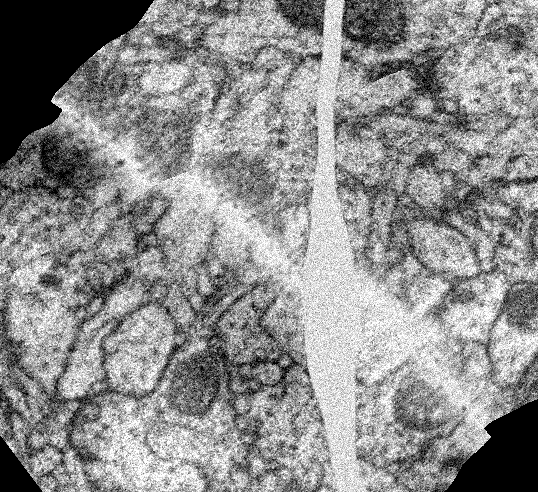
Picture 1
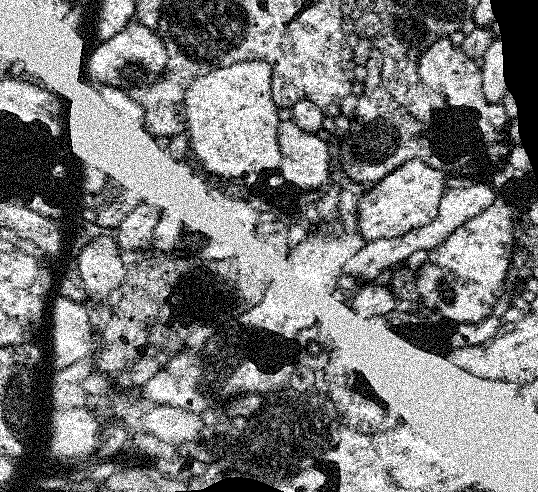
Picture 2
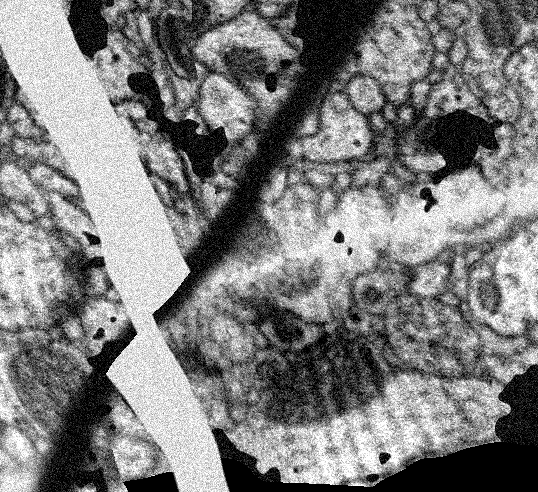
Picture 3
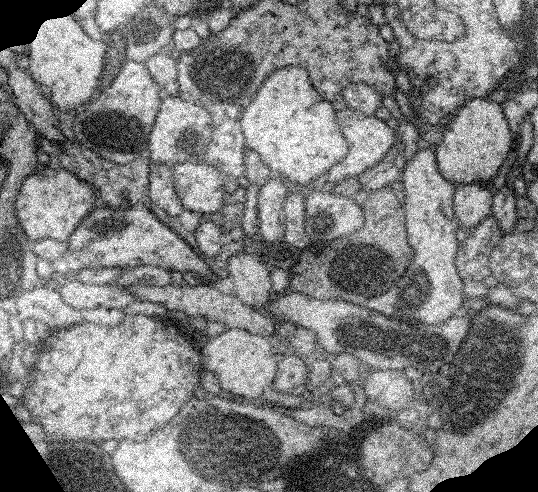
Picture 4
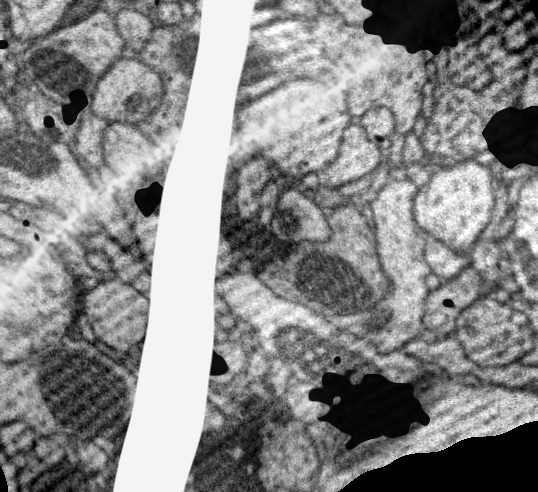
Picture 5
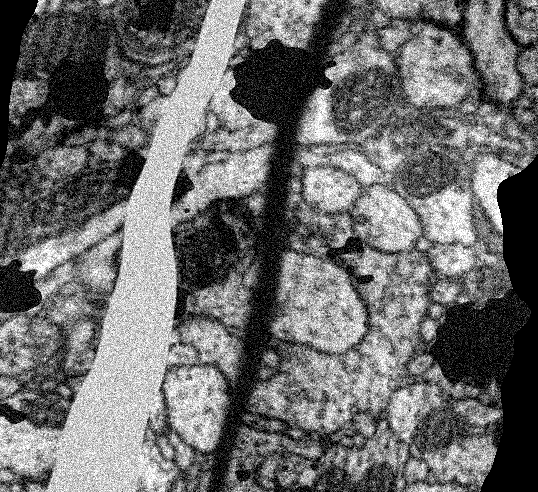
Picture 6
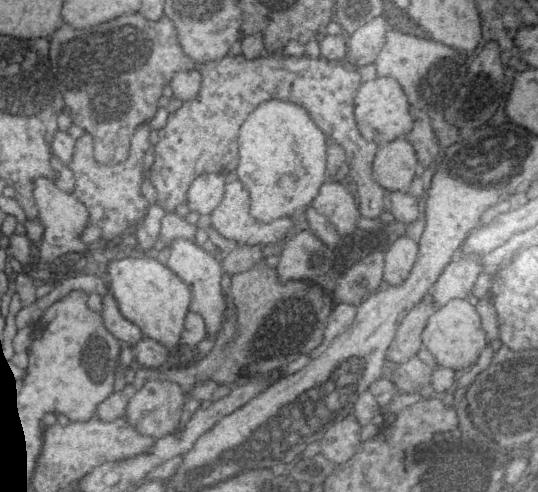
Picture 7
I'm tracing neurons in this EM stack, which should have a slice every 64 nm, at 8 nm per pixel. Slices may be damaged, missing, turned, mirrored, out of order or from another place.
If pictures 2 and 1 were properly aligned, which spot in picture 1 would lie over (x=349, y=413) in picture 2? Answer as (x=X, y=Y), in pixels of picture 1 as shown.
(x=41, y=200)

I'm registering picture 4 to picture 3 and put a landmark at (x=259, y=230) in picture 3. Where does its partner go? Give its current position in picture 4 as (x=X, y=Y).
(x=365, y=258)

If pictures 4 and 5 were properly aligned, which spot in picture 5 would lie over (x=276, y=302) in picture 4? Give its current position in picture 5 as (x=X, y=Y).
(x=233, y=286)

